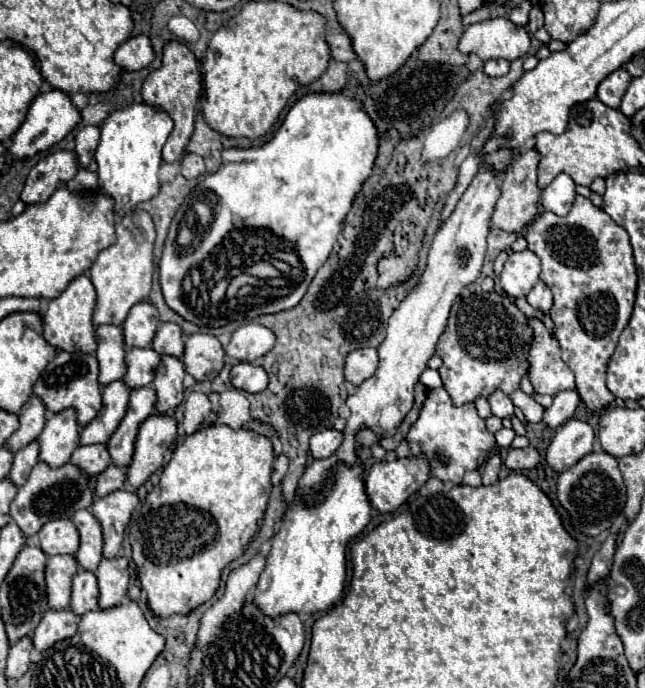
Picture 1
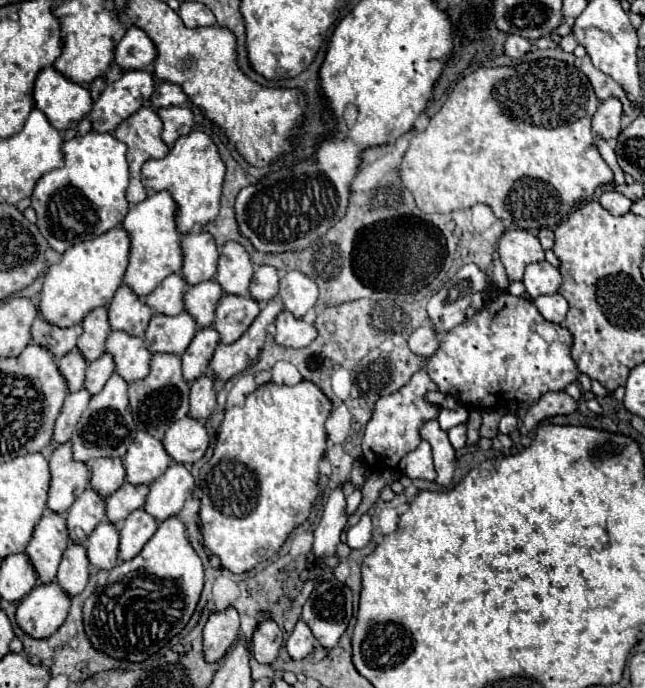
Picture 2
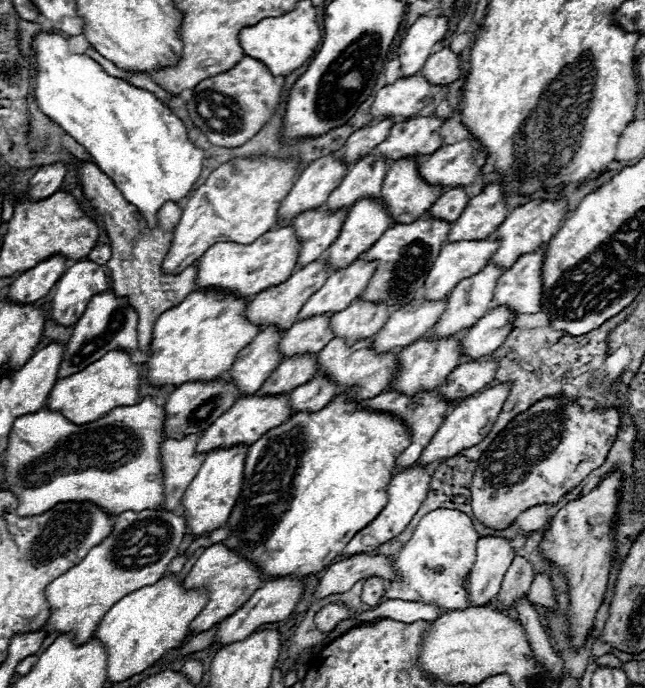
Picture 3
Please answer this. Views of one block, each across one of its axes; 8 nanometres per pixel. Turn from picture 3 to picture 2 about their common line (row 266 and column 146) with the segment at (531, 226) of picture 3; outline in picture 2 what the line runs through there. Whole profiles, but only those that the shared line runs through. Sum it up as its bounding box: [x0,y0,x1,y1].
[144,462,194,522]

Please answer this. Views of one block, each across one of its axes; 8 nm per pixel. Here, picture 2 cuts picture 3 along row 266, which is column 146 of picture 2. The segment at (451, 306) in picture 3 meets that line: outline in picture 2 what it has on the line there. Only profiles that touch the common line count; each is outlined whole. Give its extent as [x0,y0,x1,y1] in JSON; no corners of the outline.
[106,482,148,524]

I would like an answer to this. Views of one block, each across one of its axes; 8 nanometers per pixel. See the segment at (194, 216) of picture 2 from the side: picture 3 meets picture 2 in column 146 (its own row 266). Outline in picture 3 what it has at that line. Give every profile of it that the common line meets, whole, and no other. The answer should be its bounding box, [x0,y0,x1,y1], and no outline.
[162,158,298,272]

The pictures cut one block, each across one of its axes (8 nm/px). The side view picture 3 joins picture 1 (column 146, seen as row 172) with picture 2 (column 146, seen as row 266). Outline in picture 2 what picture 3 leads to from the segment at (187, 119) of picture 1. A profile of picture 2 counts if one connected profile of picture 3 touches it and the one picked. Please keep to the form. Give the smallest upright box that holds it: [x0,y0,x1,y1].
[114,108,170,204]

